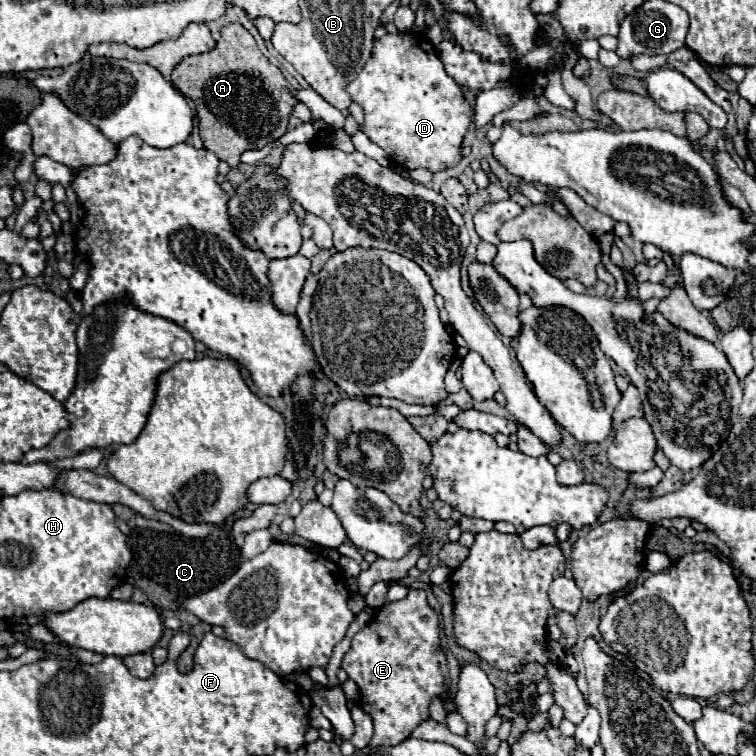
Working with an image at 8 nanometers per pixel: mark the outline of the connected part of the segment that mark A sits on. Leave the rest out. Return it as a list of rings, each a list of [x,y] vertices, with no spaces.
[[[238,23],[220,31],[216,47],[208,53],[184,57],[172,71],[172,83],[194,101],[198,127],[204,147],[220,161],[236,167],[240,153],[262,149],[266,143],[282,137],[296,99],[288,95],[288,81],[258,49],[254,37]]]

